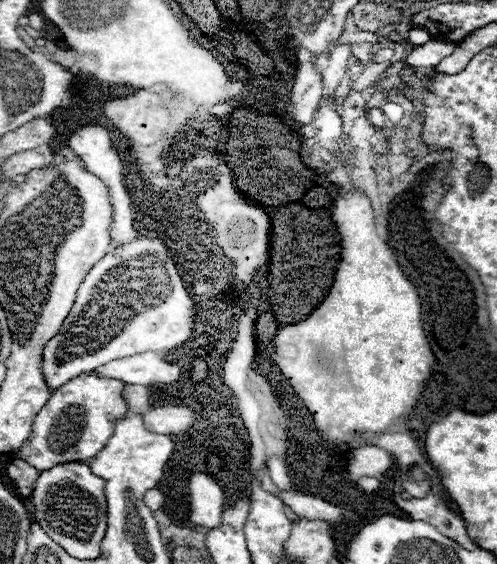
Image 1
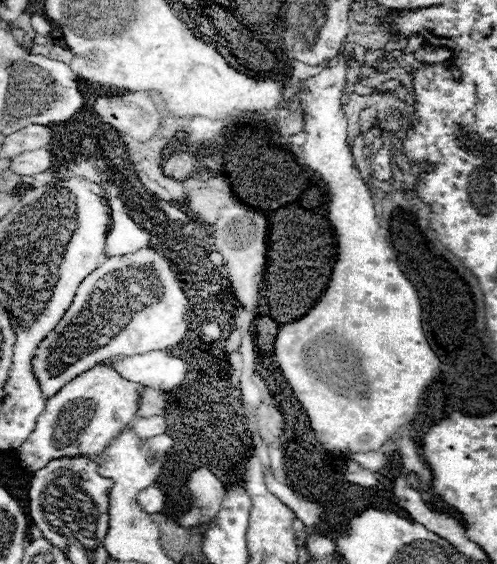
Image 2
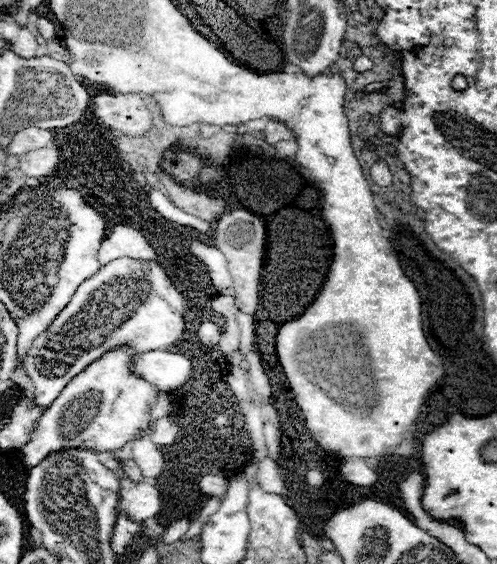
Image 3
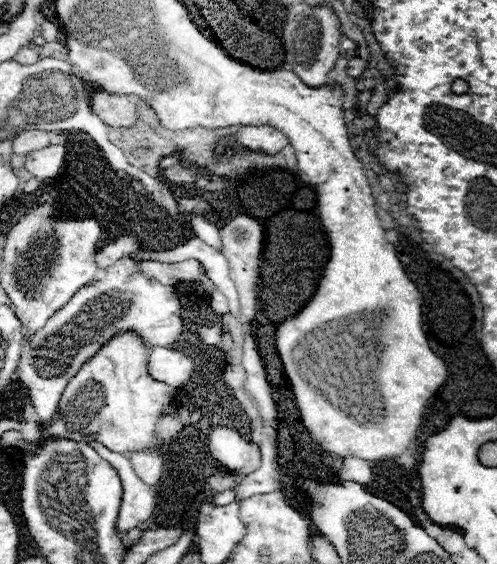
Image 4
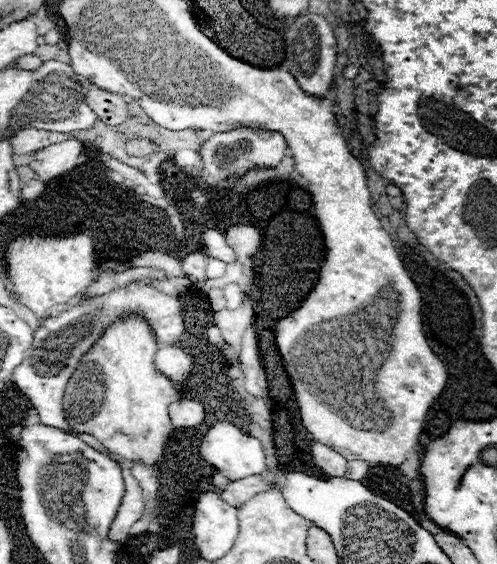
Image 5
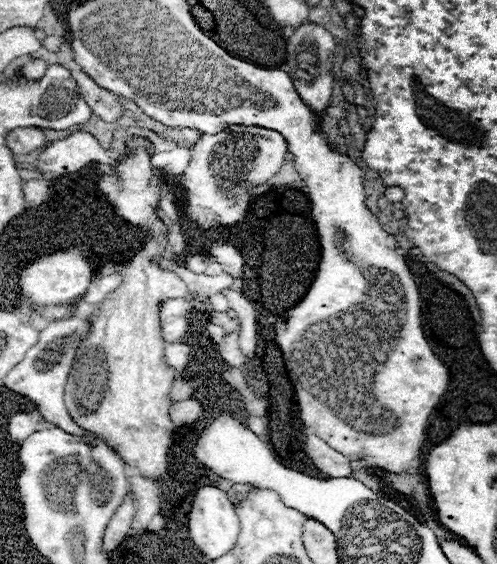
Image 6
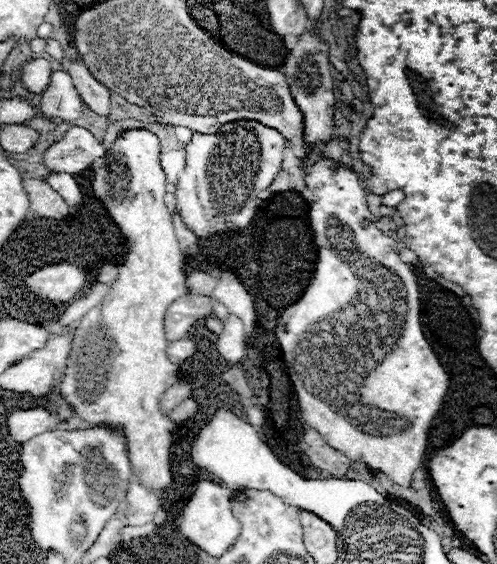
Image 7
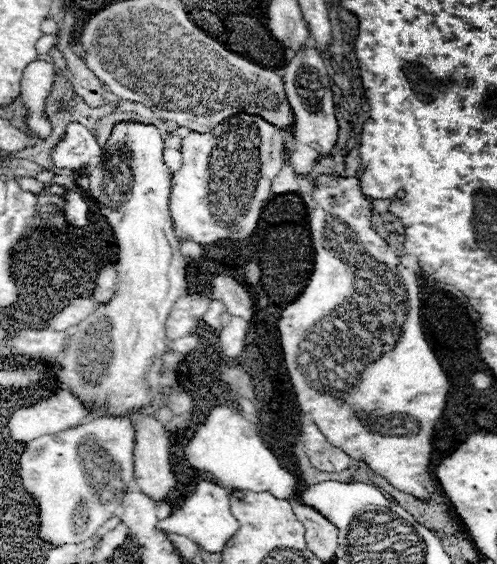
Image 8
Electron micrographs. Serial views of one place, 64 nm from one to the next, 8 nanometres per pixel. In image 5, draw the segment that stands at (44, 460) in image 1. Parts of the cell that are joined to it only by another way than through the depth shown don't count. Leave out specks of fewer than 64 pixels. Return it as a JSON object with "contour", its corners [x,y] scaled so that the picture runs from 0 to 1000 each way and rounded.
{"contour":[[[290,560],[237,564],[165,631],[129,695],[133,741],[153,766],[185,770],[225,805],[262,819],[286,816],[298,826],[326,819],[334,780],[346,770],[338,720],[358,709],[350,681],[314,656],[314,624],[318,606]]]}

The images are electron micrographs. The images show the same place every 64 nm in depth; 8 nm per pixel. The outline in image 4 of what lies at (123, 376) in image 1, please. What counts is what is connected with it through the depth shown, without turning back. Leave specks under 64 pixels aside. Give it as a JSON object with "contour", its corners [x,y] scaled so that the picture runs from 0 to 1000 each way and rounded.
{"contour":[[[318,613],[302,628],[298,656],[302,656],[302,667],[310,674],[322,674],[330,681],[342,681],[342,684],[358,688],[382,670],[386,656],[390,656],[390,645],[374,628],[366,628],[358,621]]]}

